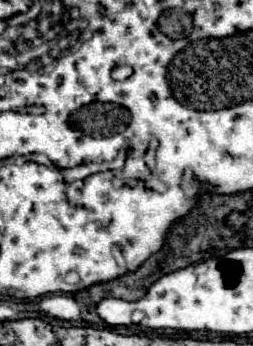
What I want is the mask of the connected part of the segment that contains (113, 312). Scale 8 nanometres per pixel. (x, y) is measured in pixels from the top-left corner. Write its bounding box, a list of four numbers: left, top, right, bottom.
[97,297,133,325]

